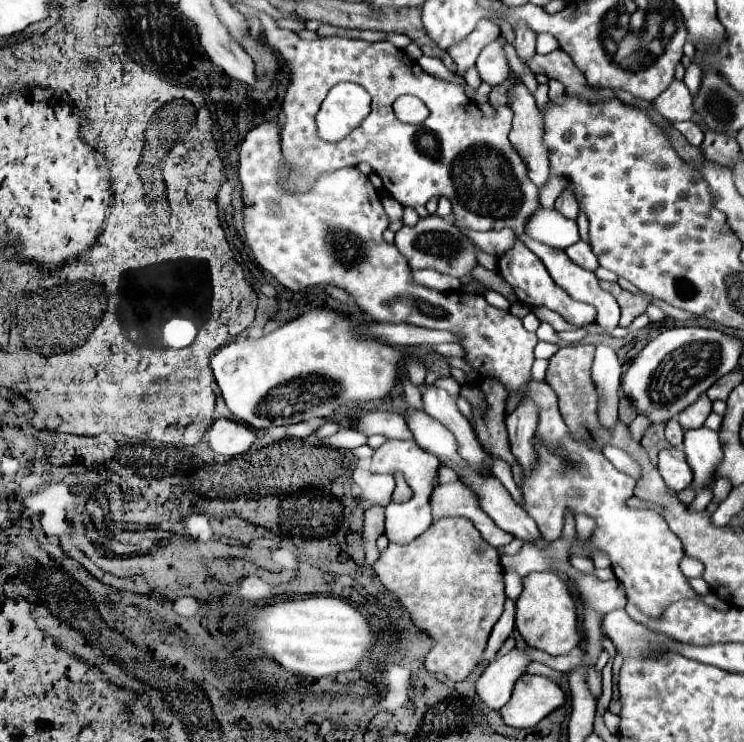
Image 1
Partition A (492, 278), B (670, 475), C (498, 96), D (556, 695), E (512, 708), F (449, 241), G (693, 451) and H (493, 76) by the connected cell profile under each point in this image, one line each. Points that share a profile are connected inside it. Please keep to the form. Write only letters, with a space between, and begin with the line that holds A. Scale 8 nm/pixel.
A
B
C
D E
F
G
H

